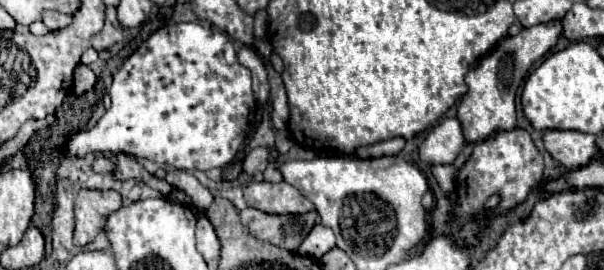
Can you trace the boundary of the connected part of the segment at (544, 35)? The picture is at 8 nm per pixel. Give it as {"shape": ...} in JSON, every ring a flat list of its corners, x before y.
{"shape":[[548,21,528,29,522,29,516,37,504,37,490,55,482,57,478,65,466,75,468,93,462,97,458,107,458,121,462,123,466,143,482,143,500,131,516,127,516,91,528,75,534,61,546,55,562,35,562,21]]}

